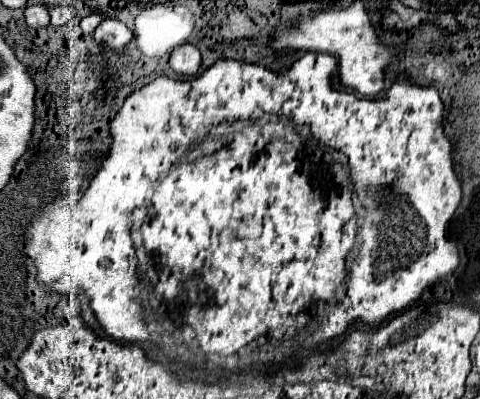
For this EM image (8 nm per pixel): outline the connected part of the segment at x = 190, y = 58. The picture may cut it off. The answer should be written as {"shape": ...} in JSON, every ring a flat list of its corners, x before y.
{"shape":[[184,43,180,47,176,47,172,53,170,53,170,67,178,73,184,73,184,75,196,75,196,71,200,69,200,51,196,49,194,51,194,45,192,43]]}

